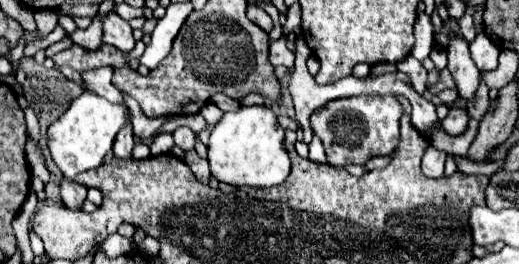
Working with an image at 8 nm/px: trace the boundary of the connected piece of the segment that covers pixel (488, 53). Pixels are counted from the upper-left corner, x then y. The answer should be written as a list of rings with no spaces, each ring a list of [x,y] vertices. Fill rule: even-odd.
[[[486,33],[476,35],[476,39],[470,43],[470,53],[480,71],[492,71],[498,67],[500,49],[488,39]]]

